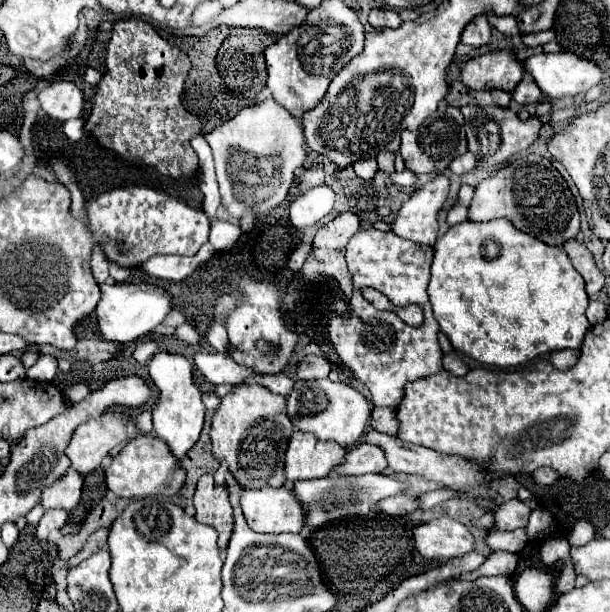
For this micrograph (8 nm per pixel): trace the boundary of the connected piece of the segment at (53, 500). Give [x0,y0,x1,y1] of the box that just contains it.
[40,469,82,511]

